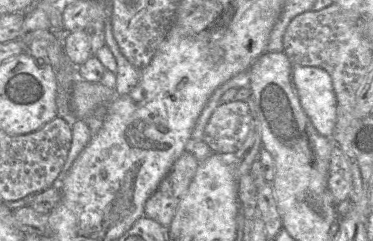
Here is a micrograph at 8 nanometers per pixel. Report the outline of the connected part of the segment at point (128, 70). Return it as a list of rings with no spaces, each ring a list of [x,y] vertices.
[[[109,20],[105,22],[105,45],[111,50],[117,63],[116,83],[114,92],[116,96],[125,95],[130,92],[138,83],[140,70],[135,68],[122,55],[112,33],[112,26]]]

